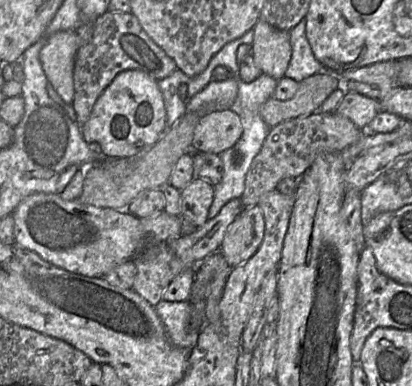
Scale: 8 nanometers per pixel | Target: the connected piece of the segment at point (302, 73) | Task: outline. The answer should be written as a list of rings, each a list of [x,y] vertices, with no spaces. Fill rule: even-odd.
[[[304,17],[289,31],[292,57],[284,77],[294,79],[299,83],[323,70],[306,36],[306,24],[307,21]]]

